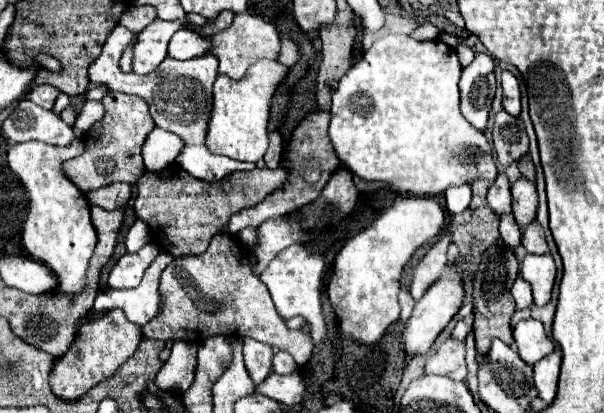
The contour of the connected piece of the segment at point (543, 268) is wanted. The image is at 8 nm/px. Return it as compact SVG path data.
M525 254L521 262L521 276L531 284L535 304L537 306L547 304L551 298L555 276L557 276L557 268L551 254L543 254L543 256Z

